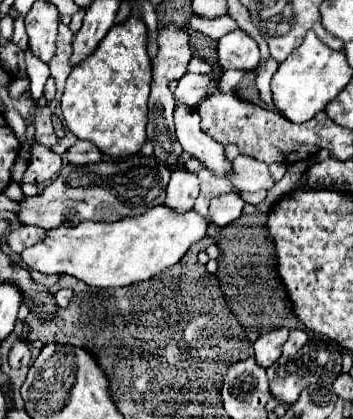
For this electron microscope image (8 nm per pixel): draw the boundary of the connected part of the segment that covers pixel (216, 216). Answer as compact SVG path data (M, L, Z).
M238 193L218 195L210 201L210 219L216 225L228 225L242 215L242 207L244 207L244 201Z

